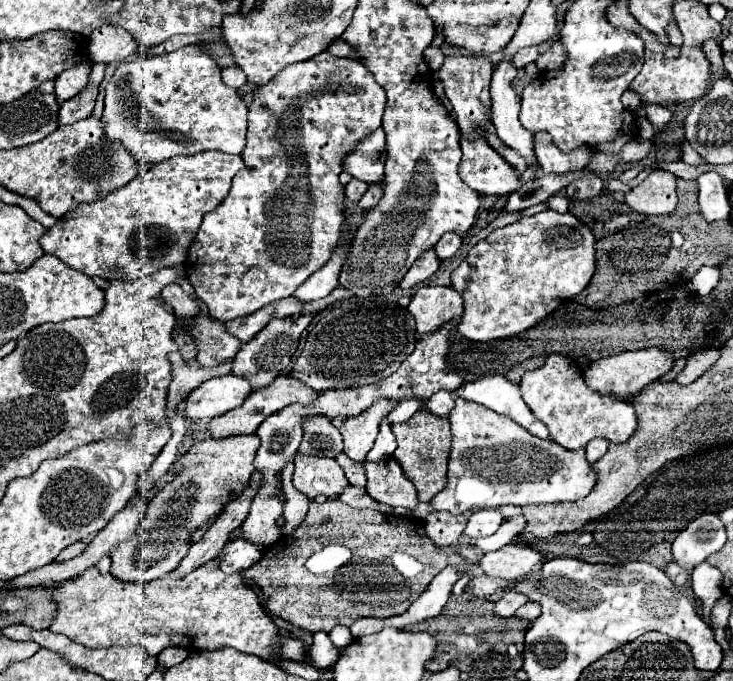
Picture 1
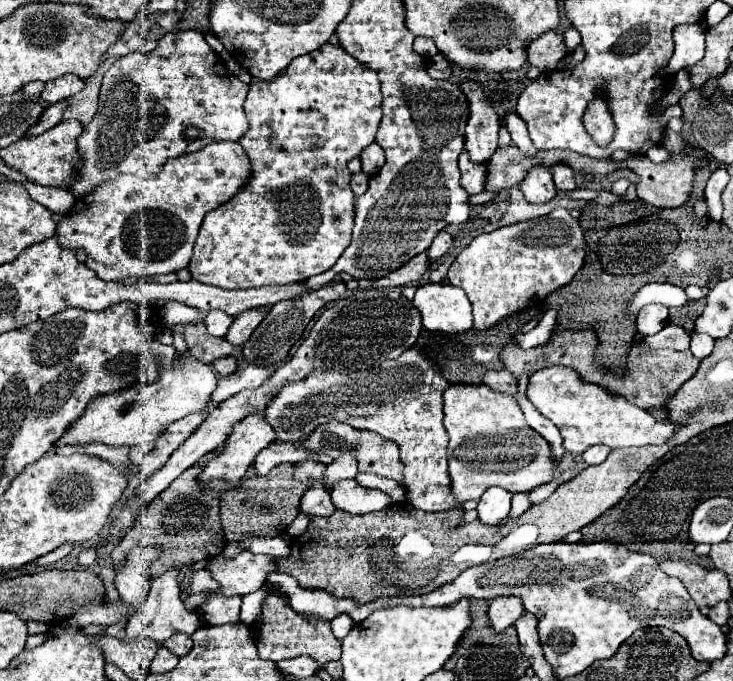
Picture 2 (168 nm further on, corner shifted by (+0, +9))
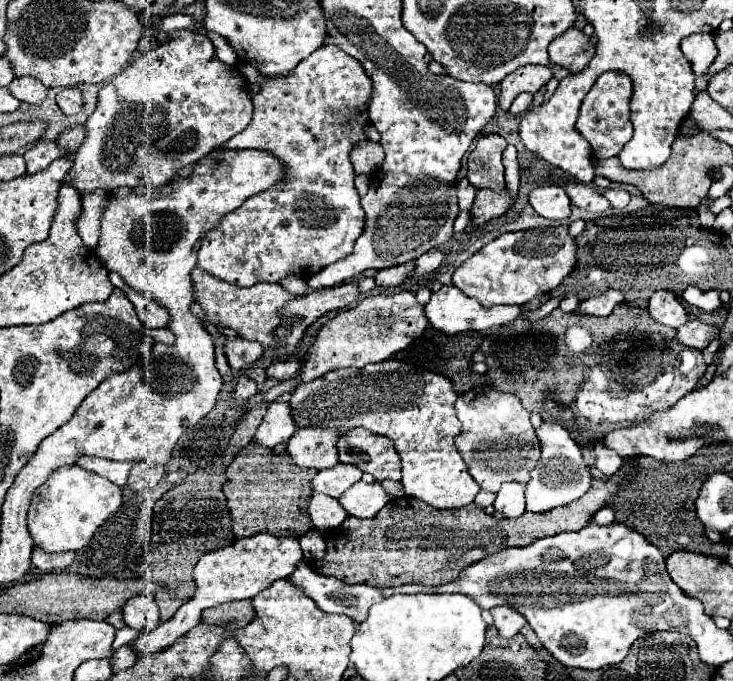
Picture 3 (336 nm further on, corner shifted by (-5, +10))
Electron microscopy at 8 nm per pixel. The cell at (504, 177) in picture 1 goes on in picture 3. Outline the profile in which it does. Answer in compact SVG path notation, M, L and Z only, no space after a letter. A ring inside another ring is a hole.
M462 178L458 182L458 206L460 206L460 210L470 210L472 208L476 192L478 190L468 182L468 178Z

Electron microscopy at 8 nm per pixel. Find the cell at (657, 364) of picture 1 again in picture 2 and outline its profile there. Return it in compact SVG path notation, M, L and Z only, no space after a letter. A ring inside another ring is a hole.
M665 325L659 333L655 333L651 337L643 337L641 345L643 345L643 349L683 351L683 349L689 349L689 341L691 341L689 331L685 331L683 327L677 327L677 325Z

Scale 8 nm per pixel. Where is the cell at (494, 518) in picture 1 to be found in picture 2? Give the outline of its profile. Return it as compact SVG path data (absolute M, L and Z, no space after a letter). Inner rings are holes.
M491 487L483 493L483 497L479 499L479 521L487 523L487 525L495 525L501 519L505 519L511 511L511 493L507 493L505 489L499 487Z

